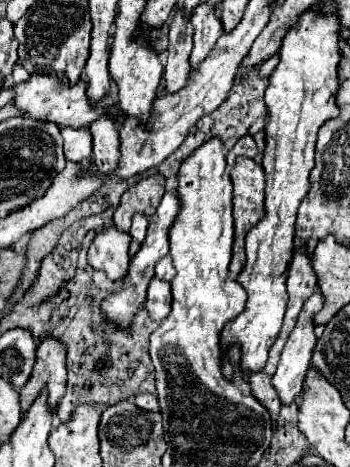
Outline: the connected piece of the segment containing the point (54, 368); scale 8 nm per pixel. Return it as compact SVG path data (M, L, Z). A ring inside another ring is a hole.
M42 339L36 351L34 371L20 391L22 411L26 411L38 397L40 389L48 385L48 403L56 407L66 391L66 345L58 339Z

